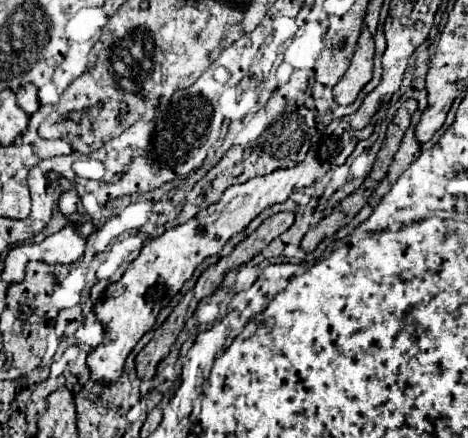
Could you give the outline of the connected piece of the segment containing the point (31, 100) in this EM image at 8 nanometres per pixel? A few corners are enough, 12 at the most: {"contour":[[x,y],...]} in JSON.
{"contour":[[24,84],[18,90],[18,106],[26,114],[40,108],[38,88]]}

